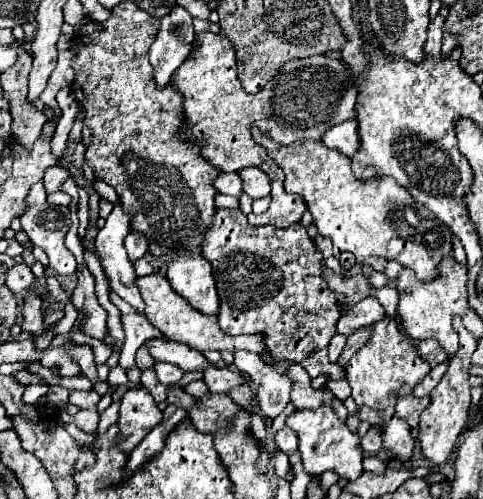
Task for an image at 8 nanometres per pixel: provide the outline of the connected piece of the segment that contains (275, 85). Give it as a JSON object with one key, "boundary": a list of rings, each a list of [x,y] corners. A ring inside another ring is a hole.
{"boundary":[[[200,33],[196,35],[200,43],[196,55],[190,55],[172,75],[176,89],[184,95],[186,119],[192,137],[204,139],[206,145],[202,155],[223,172],[237,172],[244,165],[260,167],[272,183],[272,207],[268,211],[247,215],[253,226],[274,225],[284,228],[300,221],[306,211],[306,203],[300,195],[290,195],[284,191],[284,173],[268,153],[252,141],[252,127],[258,127],[262,135],[270,137],[280,145],[292,145],[296,141],[322,141],[322,135],[336,123],[356,119],[354,103],[358,89],[348,79],[348,67],[338,57],[312,55],[304,59],[292,59],[284,63],[276,77],[272,77],[260,93],[246,93],[236,79],[236,55],[230,39],[224,33]]]}

